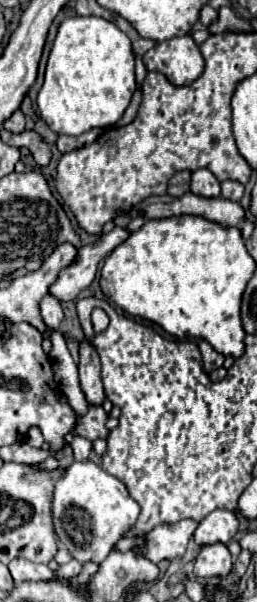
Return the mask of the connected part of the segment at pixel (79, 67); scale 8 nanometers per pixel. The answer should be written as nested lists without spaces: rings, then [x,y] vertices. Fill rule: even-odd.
[[[72,16],[60,24],[36,100],[40,116],[50,130],[78,136],[92,128],[112,126],[122,118],[134,90],[132,42],[116,24],[96,16]]]

